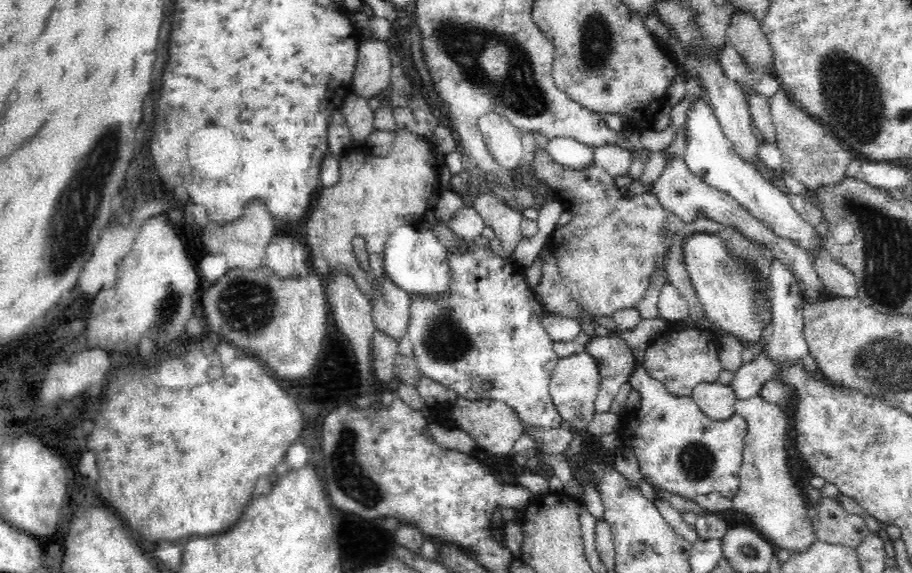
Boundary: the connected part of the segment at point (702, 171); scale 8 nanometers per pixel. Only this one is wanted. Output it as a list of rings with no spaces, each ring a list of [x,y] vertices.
[[[694,90],[694,94],[696,94],[696,98],[692,100],[692,106],[688,110],[688,118],[686,118],[686,124],[684,124],[684,130],[686,130],[684,162],[686,162],[688,170],[692,174],[696,174],[698,178],[702,178],[704,182],[708,182],[710,186],[714,186],[716,190],[722,190],[722,192],[730,194],[732,198],[736,198],[746,210],[750,210],[750,214],[754,218],[764,222],[774,234],[794,242],[802,250],[808,250],[808,252],[822,250],[824,254],[830,256],[826,240],[818,234],[816,226],[806,222],[794,210],[788,194],[780,192],[778,186],[770,184],[766,178],[760,176],[756,166],[748,164],[748,160],[742,160],[736,154],[734,144],[728,140],[728,136],[724,134],[718,118],[712,114],[712,108],[710,108],[704,92],[702,90]]]

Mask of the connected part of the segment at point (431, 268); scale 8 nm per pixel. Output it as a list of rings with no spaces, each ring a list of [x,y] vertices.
[[[426,224],[398,226],[394,234],[388,238],[384,252],[386,254],[384,254],[382,270],[388,274],[388,278],[392,278],[396,286],[406,290],[410,296],[426,294],[430,298],[436,298],[438,294],[440,296],[446,294],[450,284],[450,266],[444,254],[444,244],[432,230],[426,228]]]

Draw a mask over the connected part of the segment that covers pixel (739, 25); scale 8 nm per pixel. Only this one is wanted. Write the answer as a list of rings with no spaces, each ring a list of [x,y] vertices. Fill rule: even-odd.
[[[738,8],[732,16],[732,24],[726,36],[726,46],[738,50],[738,54],[744,58],[744,62],[748,62],[748,66],[752,66],[754,72],[772,74],[774,52],[762,30],[760,18],[754,12]]]

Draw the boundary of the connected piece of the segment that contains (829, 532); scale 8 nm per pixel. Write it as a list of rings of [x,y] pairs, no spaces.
[[[824,498],[820,502],[820,512],[818,512],[818,542],[828,542],[828,544],[840,544],[840,546],[850,546],[858,548],[862,540],[872,534],[864,520],[858,514],[848,514],[836,500]]]

